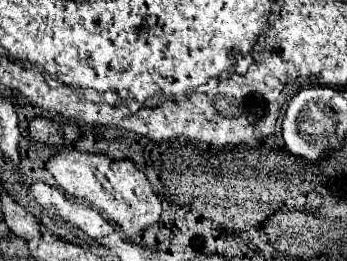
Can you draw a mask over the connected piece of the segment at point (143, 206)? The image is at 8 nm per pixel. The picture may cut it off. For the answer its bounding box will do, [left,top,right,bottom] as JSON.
[45,150,163,238]

